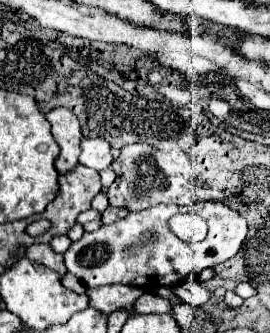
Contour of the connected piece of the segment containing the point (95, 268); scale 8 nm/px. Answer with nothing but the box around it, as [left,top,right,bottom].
[64,202,248,288]

